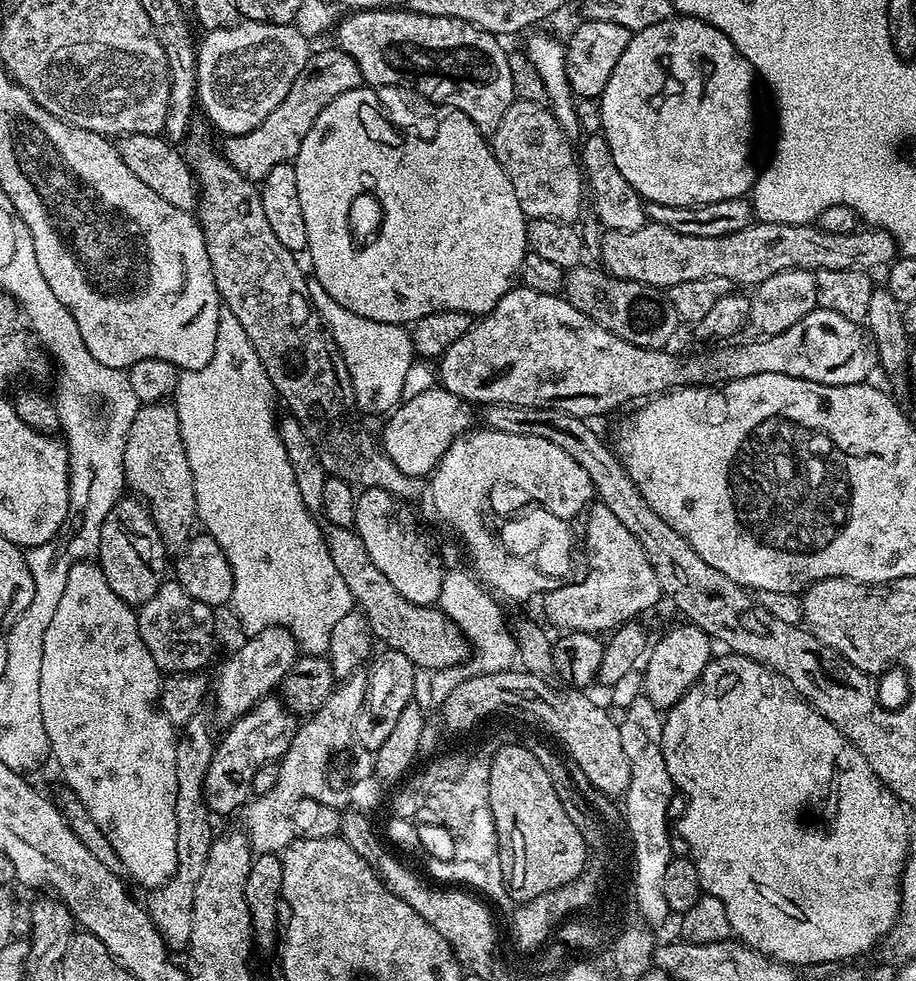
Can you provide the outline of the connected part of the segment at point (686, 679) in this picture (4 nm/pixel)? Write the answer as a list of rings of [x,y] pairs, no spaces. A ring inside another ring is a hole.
[[[680,622],[677,628],[672,628],[656,645],[651,645],[643,665],[642,695],[656,709],[667,710],[676,705],[684,695],[696,685],[696,680],[706,670],[709,660],[713,659],[713,641],[696,625]]]

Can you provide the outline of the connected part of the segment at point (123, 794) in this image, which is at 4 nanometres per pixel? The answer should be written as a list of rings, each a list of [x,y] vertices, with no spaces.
[[[73,563],[67,569],[66,590],[62,599],[58,601],[58,610],[54,610],[54,618],[50,621],[50,630],[46,630],[46,642],[42,646],[42,686],[40,687],[40,701],[42,702],[42,726],[46,726],[46,738],[50,749],[51,759],[56,759],[68,788],[73,792],[75,799],[86,808],[102,834],[110,840],[115,853],[122,858],[126,866],[128,876],[136,879],[147,890],[155,890],[163,886],[176,872],[178,862],[177,831],[178,823],[175,817],[175,802],[178,794],[178,779],[175,774],[175,750],[178,732],[168,720],[166,714],[160,708],[160,688],[162,673],[160,667],[150,658],[150,650],[142,642],[138,634],[138,622],[136,612],[114,590],[110,590],[110,584],[106,582],[104,572],[99,563],[76,564]]]

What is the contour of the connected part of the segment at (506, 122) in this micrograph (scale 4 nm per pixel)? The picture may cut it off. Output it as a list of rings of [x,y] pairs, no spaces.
[[[513,100],[510,110],[506,110],[506,118],[502,118],[502,122],[498,122],[498,130],[491,133],[490,143],[492,153],[496,155],[514,186],[514,194],[518,194],[518,202],[525,217],[533,220],[550,218],[567,224],[579,221],[580,211],[584,208],[584,198],[586,202],[586,177],[578,163],[578,152],[573,141],[562,130],[562,126],[558,126],[551,110],[544,104]]]

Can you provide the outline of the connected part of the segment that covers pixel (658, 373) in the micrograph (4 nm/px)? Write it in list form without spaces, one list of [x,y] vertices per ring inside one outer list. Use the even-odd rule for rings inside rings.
[[[513,286],[510,291],[493,306],[492,311],[487,313],[483,318],[477,319],[472,325],[472,329],[466,334],[462,334],[462,338],[458,338],[458,342],[454,342],[454,346],[450,346],[450,350],[446,350],[443,356],[439,357],[440,364],[440,380],[439,383],[450,394],[458,394],[458,398],[469,402],[475,402],[480,406],[489,404],[513,404],[514,406],[534,406],[535,408],[557,408],[560,412],[565,412],[571,416],[579,416],[581,418],[592,418],[588,416],[604,416],[607,412],[615,410],[619,404],[624,404],[627,400],[639,401],[641,398],[651,398],[657,394],[663,394],[674,388],[682,388],[685,386],[704,386],[719,385],[721,382],[737,380],[738,378],[750,378],[754,374],[766,374],[773,372],[774,374],[786,374],[790,378],[802,378],[810,382],[818,382],[826,386],[834,385],[854,385],[865,383],[872,370],[876,370],[878,366],[878,352],[876,343],[871,333],[865,325],[859,321],[846,319],[842,314],[837,314],[834,310],[826,310],[817,307],[810,314],[806,314],[806,318],[802,318],[798,322],[794,322],[794,326],[790,326],[790,330],[782,330],[782,334],[777,336],[765,336],[763,338],[752,338],[749,344],[740,344],[737,348],[728,348],[732,346],[720,346],[717,352],[708,352],[705,356],[675,356],[672,350],[657,350],[654,348],[639,348],[637,344],[626,342],[622,338],[618,338],[610,330],[606,330],[600,324],[596,324],[586,314],[579,312],[576,307],[569,304],[563,295],[542,294],[538,290],[530,290],[523,286]]]

